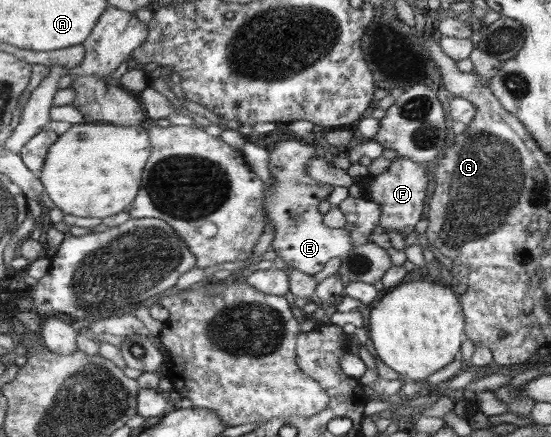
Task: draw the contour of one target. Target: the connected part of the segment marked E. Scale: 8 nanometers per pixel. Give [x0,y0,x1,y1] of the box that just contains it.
[263,138,351,275]

